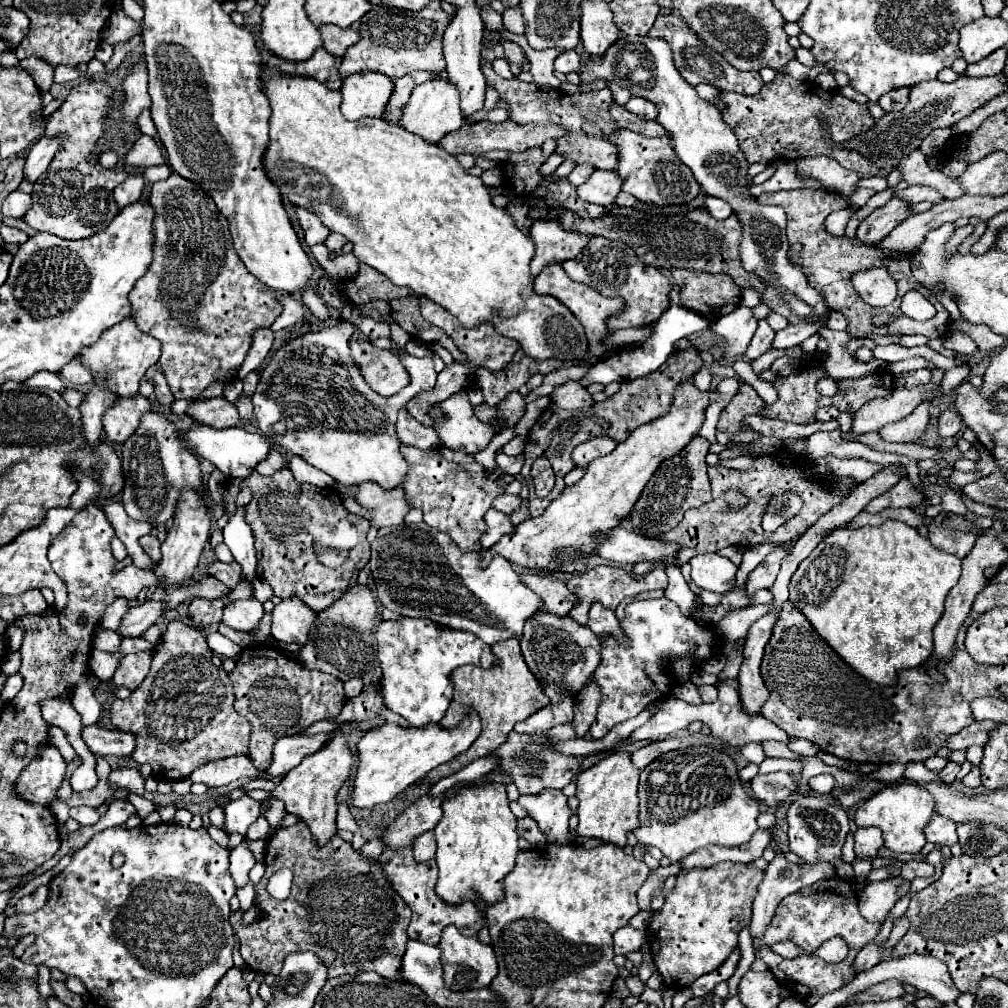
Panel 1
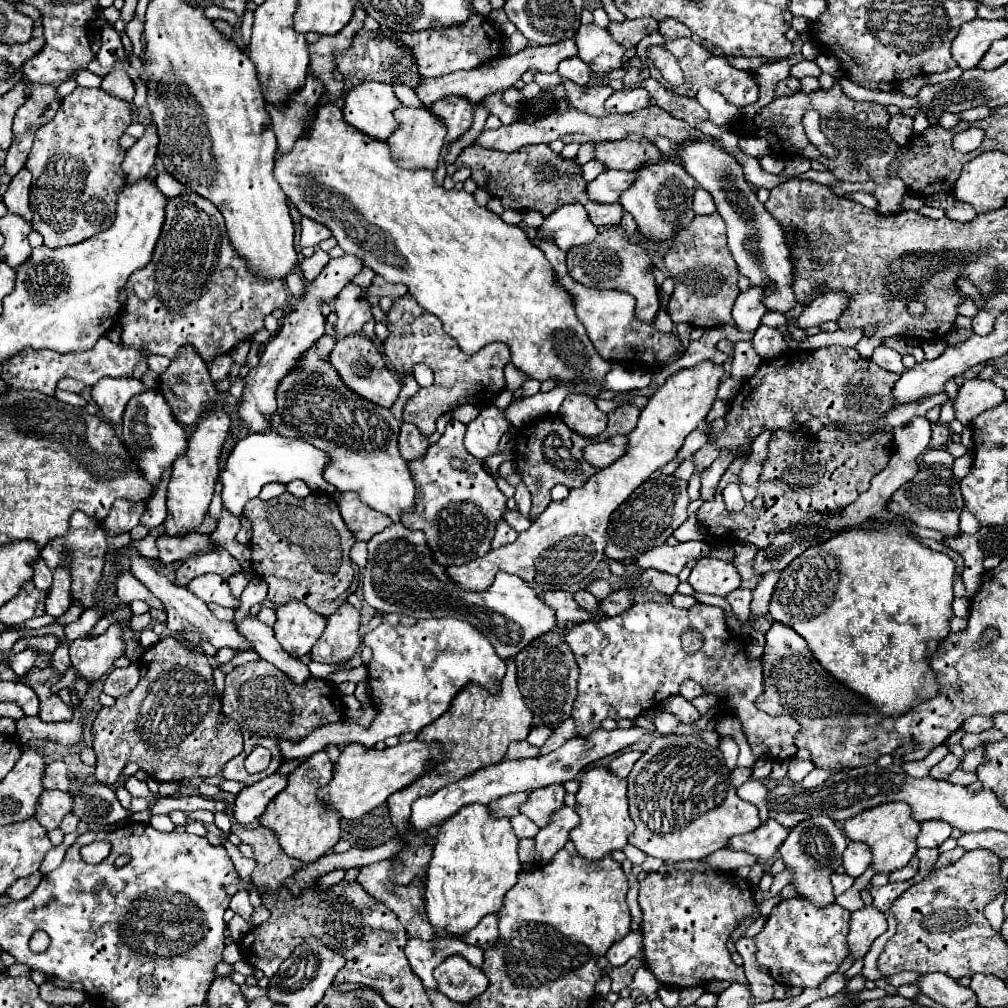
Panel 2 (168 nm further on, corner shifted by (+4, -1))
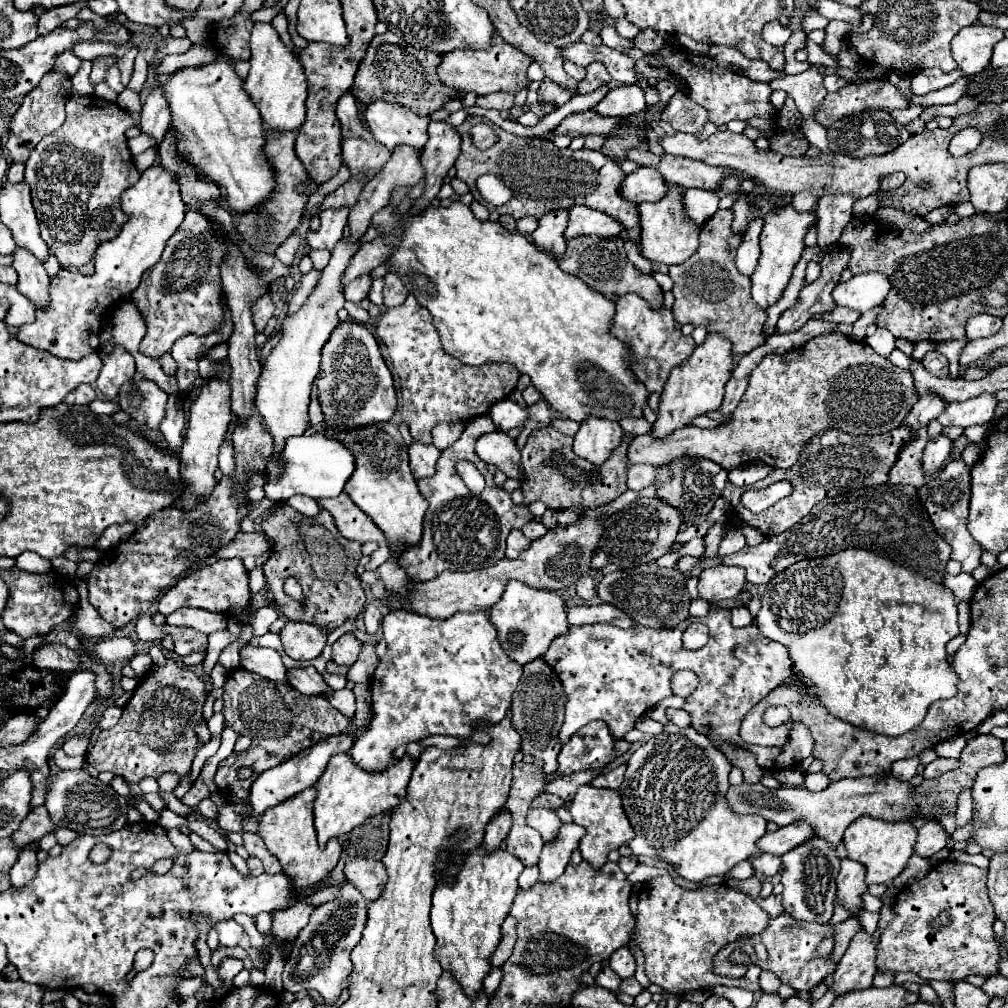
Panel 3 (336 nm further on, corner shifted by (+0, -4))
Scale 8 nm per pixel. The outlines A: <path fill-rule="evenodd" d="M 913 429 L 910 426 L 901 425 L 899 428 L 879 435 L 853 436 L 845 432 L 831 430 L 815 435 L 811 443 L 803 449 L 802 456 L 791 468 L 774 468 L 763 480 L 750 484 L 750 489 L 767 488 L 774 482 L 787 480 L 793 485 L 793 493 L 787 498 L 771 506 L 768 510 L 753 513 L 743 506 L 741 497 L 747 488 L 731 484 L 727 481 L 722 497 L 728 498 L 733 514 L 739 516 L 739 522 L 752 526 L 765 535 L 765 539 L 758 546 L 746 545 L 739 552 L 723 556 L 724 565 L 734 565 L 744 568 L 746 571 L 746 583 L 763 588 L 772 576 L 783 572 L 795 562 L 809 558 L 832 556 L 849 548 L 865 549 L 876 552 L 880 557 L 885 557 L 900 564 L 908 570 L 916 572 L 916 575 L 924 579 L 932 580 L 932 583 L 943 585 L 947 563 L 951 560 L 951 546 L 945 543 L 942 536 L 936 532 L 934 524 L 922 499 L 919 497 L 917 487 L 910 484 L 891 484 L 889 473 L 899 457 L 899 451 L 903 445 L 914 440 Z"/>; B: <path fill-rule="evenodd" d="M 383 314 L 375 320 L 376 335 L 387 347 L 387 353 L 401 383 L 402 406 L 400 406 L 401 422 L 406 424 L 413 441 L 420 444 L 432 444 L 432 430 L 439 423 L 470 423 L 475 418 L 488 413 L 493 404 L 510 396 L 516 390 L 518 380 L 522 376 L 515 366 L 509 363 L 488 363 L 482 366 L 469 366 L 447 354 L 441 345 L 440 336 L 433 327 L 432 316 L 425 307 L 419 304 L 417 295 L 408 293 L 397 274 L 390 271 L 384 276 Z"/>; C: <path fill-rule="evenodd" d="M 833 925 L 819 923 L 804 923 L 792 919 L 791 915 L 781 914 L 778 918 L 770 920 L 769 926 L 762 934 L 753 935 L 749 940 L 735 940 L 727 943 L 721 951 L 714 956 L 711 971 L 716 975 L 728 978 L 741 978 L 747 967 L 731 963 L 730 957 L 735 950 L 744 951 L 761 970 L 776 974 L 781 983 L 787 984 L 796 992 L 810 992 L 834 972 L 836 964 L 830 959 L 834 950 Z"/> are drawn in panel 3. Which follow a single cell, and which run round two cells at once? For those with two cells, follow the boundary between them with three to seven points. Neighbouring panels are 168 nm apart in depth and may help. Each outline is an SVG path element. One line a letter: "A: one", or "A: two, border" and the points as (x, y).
A: two, border (888, 483), (856, 486), (825, 498), (789, 528), (766, 537)
B: two, border (408, 293), (398, 305), (385, 308)
C: two, border (832, 937), (830, 935), (826, 936), (816, 946), (813, 953), (816, 957), (829, 955)

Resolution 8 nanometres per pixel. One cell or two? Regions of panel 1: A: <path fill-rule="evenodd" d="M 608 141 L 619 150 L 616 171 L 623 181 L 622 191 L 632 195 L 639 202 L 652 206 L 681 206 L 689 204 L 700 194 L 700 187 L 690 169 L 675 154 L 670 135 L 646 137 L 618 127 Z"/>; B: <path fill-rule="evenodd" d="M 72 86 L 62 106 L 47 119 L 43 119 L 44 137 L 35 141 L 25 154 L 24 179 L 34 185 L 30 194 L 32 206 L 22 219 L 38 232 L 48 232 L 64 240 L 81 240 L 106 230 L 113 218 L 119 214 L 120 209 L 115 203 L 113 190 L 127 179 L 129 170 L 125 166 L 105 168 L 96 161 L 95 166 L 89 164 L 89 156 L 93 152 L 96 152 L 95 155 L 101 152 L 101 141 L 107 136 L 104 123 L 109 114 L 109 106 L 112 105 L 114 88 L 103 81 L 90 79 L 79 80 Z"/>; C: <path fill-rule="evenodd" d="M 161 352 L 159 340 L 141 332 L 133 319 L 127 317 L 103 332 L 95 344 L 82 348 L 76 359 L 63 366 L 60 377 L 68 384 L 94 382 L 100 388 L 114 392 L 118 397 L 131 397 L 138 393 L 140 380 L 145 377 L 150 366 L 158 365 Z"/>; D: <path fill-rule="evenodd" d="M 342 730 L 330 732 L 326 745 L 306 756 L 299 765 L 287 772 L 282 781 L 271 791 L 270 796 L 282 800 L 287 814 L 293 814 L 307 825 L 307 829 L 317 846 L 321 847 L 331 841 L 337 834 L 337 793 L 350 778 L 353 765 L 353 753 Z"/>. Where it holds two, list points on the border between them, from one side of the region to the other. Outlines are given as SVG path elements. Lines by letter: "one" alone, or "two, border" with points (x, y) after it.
A: one
B: two, border (44, 137), (59, 136), (61, 142), (46, 169), (33, 182)
C: two, border (76, 359), (91, 372), (93, 381)
D: one

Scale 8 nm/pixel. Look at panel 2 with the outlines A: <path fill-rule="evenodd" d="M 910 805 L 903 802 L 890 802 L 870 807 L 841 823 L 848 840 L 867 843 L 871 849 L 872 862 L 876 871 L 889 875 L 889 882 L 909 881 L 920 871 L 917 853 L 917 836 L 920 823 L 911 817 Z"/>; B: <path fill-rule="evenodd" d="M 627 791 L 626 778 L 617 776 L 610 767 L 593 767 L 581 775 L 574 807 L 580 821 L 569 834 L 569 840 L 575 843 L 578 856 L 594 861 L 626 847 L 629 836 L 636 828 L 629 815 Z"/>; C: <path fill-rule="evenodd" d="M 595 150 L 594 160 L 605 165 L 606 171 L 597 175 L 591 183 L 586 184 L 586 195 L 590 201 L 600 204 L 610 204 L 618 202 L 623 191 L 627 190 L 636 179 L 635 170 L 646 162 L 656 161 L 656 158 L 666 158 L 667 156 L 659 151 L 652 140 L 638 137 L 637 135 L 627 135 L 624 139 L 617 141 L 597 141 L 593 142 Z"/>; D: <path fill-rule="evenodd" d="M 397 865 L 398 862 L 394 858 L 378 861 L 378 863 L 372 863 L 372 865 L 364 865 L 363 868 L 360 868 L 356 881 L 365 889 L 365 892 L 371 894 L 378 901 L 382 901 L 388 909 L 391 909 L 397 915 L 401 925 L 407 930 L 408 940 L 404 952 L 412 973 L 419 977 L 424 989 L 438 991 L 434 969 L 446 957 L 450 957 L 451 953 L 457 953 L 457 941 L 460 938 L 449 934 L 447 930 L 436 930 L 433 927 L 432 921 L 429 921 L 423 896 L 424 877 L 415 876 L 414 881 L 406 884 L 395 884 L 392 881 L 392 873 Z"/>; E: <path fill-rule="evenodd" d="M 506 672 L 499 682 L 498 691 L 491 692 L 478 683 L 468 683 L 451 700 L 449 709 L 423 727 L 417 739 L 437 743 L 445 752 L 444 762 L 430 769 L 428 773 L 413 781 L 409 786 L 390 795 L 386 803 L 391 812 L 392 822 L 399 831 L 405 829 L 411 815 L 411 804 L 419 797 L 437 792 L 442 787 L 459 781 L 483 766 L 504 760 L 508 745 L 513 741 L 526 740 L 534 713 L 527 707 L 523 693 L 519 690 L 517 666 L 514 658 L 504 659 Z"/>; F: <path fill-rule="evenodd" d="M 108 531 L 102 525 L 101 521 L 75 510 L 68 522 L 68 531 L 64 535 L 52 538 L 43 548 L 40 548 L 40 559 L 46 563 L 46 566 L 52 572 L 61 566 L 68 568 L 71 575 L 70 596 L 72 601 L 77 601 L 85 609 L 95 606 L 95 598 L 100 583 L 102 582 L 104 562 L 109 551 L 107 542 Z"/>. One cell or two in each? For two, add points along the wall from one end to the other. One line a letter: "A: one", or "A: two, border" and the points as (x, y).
A: two, border (915, 856), (901, 866), (888, 874)
B: one
C: two, border (606, 170), (620, 169), (632, 170), (634, 172)
D: two, border (454, 937), (435, 938), (433, 940), (420, 940), (416, 937), (408, 938)
E: one
F: one

